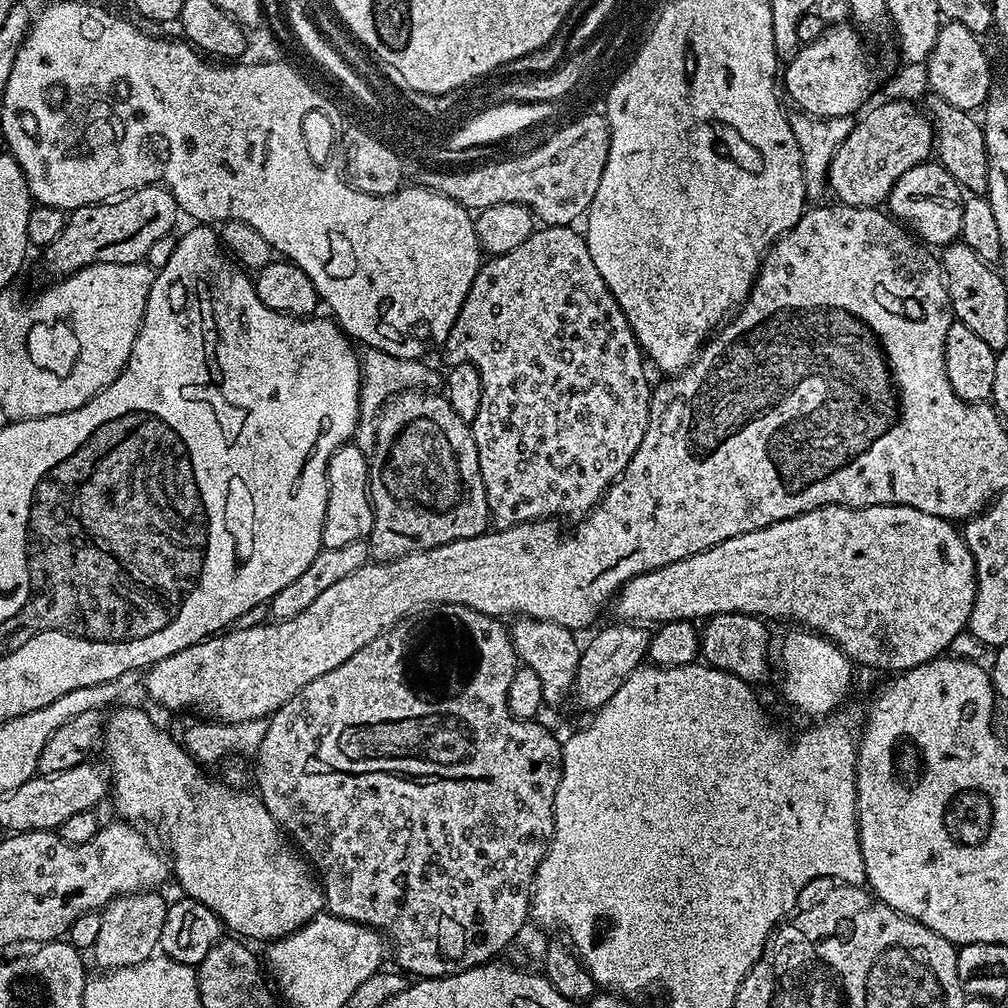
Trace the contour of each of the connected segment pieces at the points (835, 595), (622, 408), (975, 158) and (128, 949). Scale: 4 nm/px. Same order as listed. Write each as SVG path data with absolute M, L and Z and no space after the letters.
M831 504L818 510L810 510L806 514L798 514L789 520L779 520L762 530L754 530L746 534L738 534L734 538L726 538L726 542L718 542L710 546L710 550L702 550L690 558L682 558L682 562L674 562L670 566L662 566L658 570L650 570L641 576L626 581L623 588L614 597L614 608L621 621L639 622L644 626L659 626L667 620L703 621L710 616L741 612L747 616L758 616L765 621L793 620L793 625L803 626L833 644L837 644L845 656L857 665L865 664L868 668L881 668L887 674L899 674L919 664L925 664L938 656L945 655L948 648L968 627L968 619L974 608L976 597L976 563L966 546L961 529L953 521L943 520L934 514L922 514L922 510L914 510L901 504L879 504L869 508L844 508L841 504Z
M540 226L530 234L530 238L526 238L526 242L522 242L522 246L514 246L514 250L504 252L501 256L485 259L442 346L445 365L451 366L467 361L475 366L480 375L482 402L478 406L477 416L470 421L470 427L474 434L474 446L478 446L478 466L482 482L486 486L488 515L497 529L509 528L515 524L528 524L532 520L561 518L560 516L579 517L591 512L604 497L604 491L626 470L630 458L634 458L634 450L642 446L642 434L646 434L648 429L653 385L648 384L648 372L644 369L646 357L632 332L626 314L622 314L622 306L618 306L602 274L598 274L598 266L594 266L587 239L581 233L579 236L575 230L572 226Z
M936 93L927 95L924 108L933 124L934 148L939 164L952 175L961 189L971 195L985 195L988 188L988 155L981 121L969 111L948 104Z
M159 891L128 892L125 896L115 896L109 904L99 909L102 926L98 930L98 942L90 950L90 956L96 959L97 969L132 967L153 957L159 949L159 938L166 920L169 901L160 897Z

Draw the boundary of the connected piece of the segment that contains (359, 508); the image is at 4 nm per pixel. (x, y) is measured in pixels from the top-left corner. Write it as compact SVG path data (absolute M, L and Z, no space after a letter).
M347 442L330 458L328 463L328 501L326 518L322 526L322 545L326 548L347 546L349 542L365 539L372 532L372 498L368 491L368 465L366 452Z

